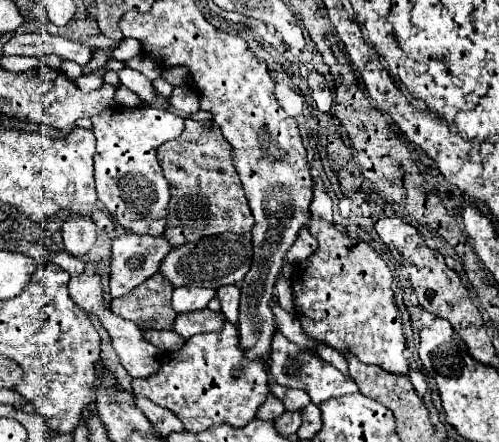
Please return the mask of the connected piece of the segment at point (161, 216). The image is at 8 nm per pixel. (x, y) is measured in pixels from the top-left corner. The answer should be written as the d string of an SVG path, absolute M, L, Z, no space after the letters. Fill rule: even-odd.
M113 105L91 117L93 133L97 139L95 149L95 183L97 197L111 213L113 221L129 233L137 235L163 235L165 231L165 207L169 203L169 185L161 173L157 161L157 147L169 139L177 139L183 133L183 117L145 107L121 107Z

